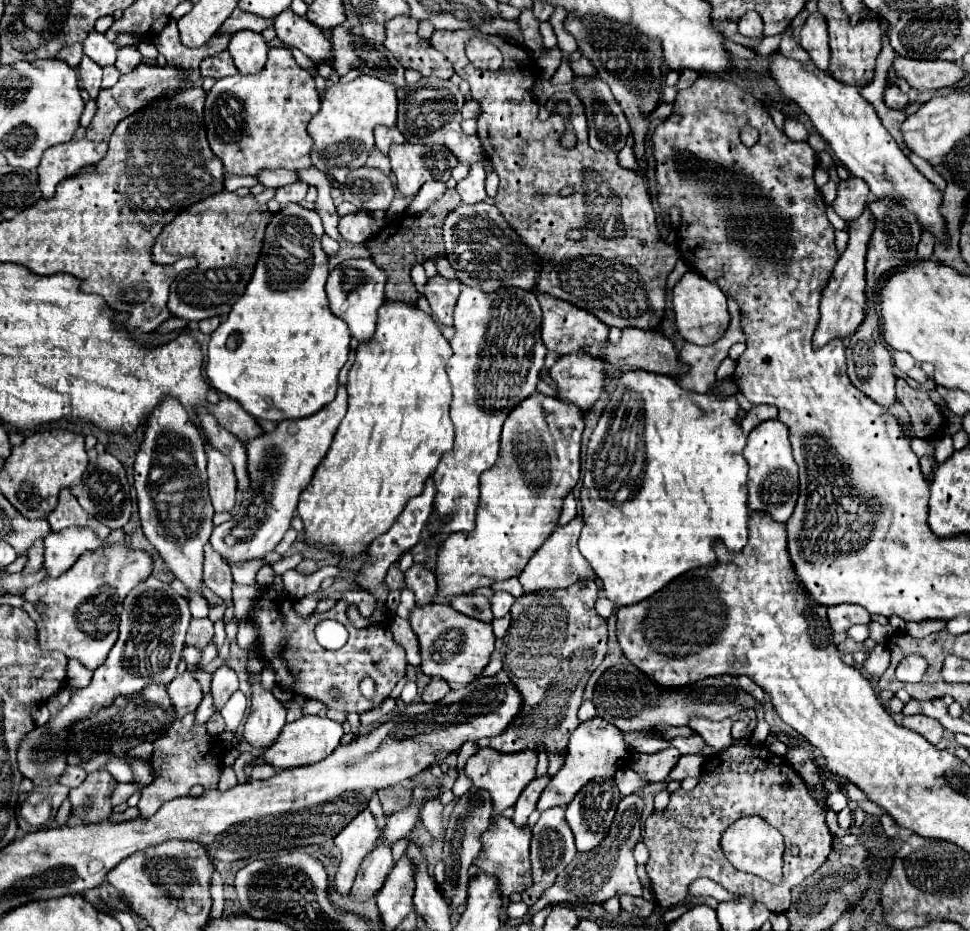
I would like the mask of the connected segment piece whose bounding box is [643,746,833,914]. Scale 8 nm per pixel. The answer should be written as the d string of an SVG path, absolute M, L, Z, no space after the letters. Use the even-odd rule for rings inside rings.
M743 746L717 754L705 762L699 784L685 792L677 790L663 812L653 812L645 822L643 842L649 848L647 874L651 878L653 896L659 908L667 910L687 902L689 884L697 878L711 878L733 894L747 894L763 900L771 912L787 912L791 906L791 888L811 876L829 856L833 836L825 824L825 810L809 796L803 778L781 756L771 754L763 746ZM789 784L789 790L783 788ZM757 814L785 836L783 882L771 884L747 872L729 866L719 838L727 826L743 816Z

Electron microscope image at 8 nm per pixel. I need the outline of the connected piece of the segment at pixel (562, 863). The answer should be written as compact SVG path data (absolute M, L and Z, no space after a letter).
M551 808L545 810L539 818L539 822L531 828L531 874L533 874L533 886L523 892L523 902L531 904L531 896L539 896L545 888L549 888L555 882L555 876L575 858L577 848L573 842L573 832L565 820L565 808Z

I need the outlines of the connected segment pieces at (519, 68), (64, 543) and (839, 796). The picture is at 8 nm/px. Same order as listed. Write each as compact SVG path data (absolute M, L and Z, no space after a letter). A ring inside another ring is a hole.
M435 30L431 46L435 46L441 54L445 54L453 62L455 72L469 82L471 96L481 104L481 114L477 118L479 124L477 136L483 144L485 156L489 158L501 180L495 196L497 208L503 212L505 220L515 228L515 232L519 232L519 236L523 236L523 240L527 240L527 244L535 248L535 252L543 252L543 260L547 258L547 254L553 258L545 260L543 276L539 276L537 290L591 312L607 326L617 326L617 328L635 326L641 330L657 330L665 314L667 276L673 272L675 262L679 260L681 254L675 244L661 242L647 182L639 172L621 168L615 152L595 152L587 144L587 118L583 116L583 110L571 110L571 124L577 134L577 146L573 150L565 150L559 144L565 118L555 114L557 100L549 100L545 104L545 108L551 114L547 120L537 118L541 106L535 102L531 94L535 82L533 78L535 64L529 58L529 54L523 48L509 44L499 36L481 34L481 38L493 42L501 50L503 66L495 72L477 70L465 56L465 42L471 36L475 36L475 32L471 30ZM565 186L573 186L575 194L563 198L559 190ZM573 228L583 230L585 234L583 242L567 240L567 232Z
M65 528L61 532L51 532L45 540L45 568L47 568L47 576L51 578L57 578L61 576L63 572L67 572L75 562L77 558L83 554L83 552L93 552L93 550L99 550L99 548L109 548L113 546L109 540L101 540L91 528Z
M835 792L827 796L827 808L833 812L841 812L847 804L849 804L849 798L845 796L845 792Z

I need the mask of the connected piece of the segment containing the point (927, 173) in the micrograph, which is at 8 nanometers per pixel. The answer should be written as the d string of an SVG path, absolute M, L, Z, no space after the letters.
M911 154L911 162L913 162L913 166L915 166L931 184L937 186L937 190L939 190L941 194L945 192L947 182L941 178L941 174L939 174L935 168L931 168L927 162L923 162L923 158L919 158L919 156L915 156L915 154Z

